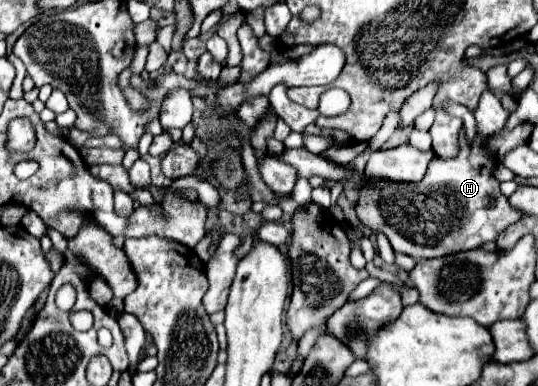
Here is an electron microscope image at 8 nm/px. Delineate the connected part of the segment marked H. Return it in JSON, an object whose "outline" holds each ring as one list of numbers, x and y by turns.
{"outline":[[504,64,488,70,488,84,490,92,482,94,480,104,474,110,478,136,472,144,472,150,462,134,462,152,452,160,434,156,422,182,386,184,386,188,374,188,374,192,366,196,366,204,356,206,360,222,374,232,386,234,396,252,424,260,474,250,480,244,496,240,498,232,522,218,518,212,514,212,514,208,510,208,508,198,500,194,498,182,492,178,492,156,482,148,482,140,502,130,508,122,508,112,494,94,494,90,502,90,514,96,512,80,508,78]]}

